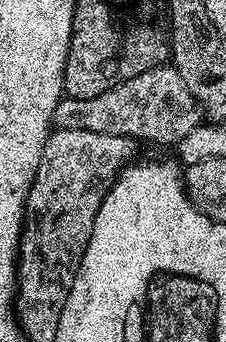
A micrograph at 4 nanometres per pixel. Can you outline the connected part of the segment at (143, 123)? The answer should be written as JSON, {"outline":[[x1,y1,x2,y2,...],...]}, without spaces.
{"outline":[[164,64,122,81,104,91,104,95,96,95,92,99,63,96,54,112,53,124,59,129,96,131,133,137,139,142,155,141,158,145,170,145,173,141,182,141,186,136,196,134,198,125,203,121,203,111,192,91,188,91,184,79,180,79,173,67]]}

